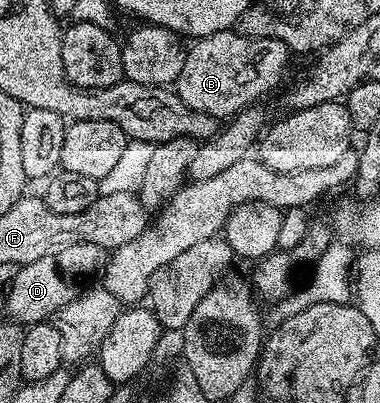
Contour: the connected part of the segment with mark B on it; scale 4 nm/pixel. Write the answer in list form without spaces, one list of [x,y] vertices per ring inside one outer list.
[[[229,29],[199,37],[187,48],[184,67],[180,67],[176,82],[177,100],[193,113],[229,119],[246,106],[255,104],[262,99],[258,97],[277,85],[290,57],[292,51],[280,39],[246,38]]]

